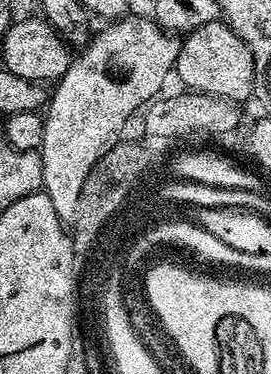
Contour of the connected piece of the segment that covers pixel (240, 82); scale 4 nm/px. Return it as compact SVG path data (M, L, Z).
M225 21L209 22L181 39L182 47L173 73L187 91L244 103L254 93L254 57L244 40Z

